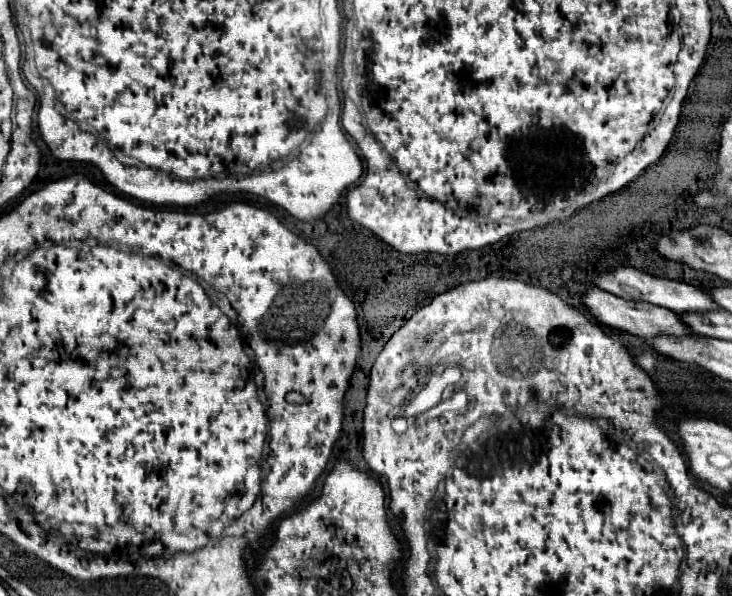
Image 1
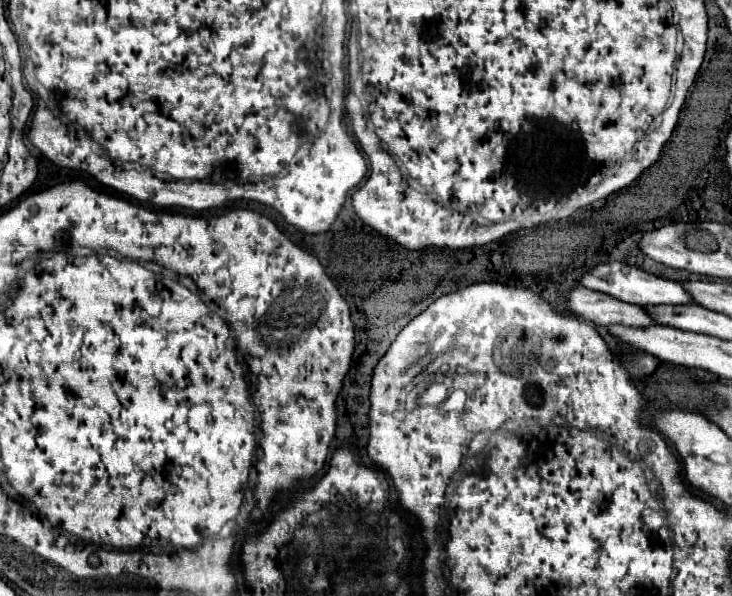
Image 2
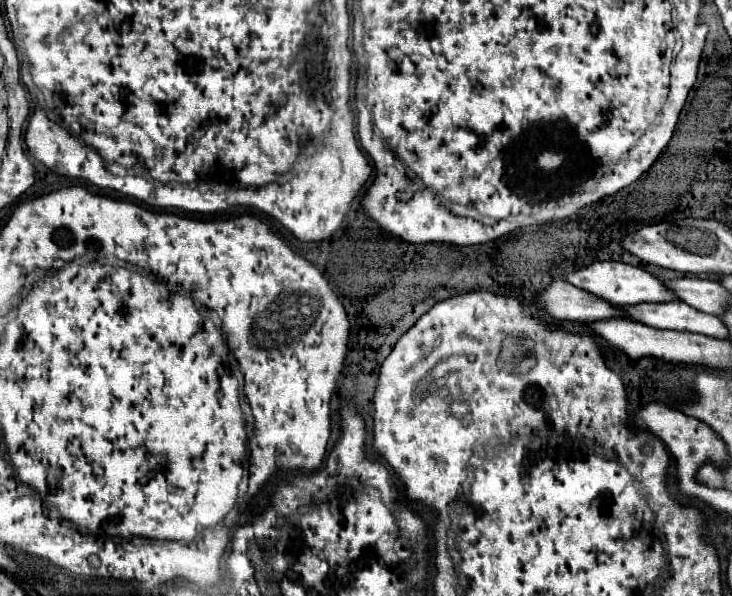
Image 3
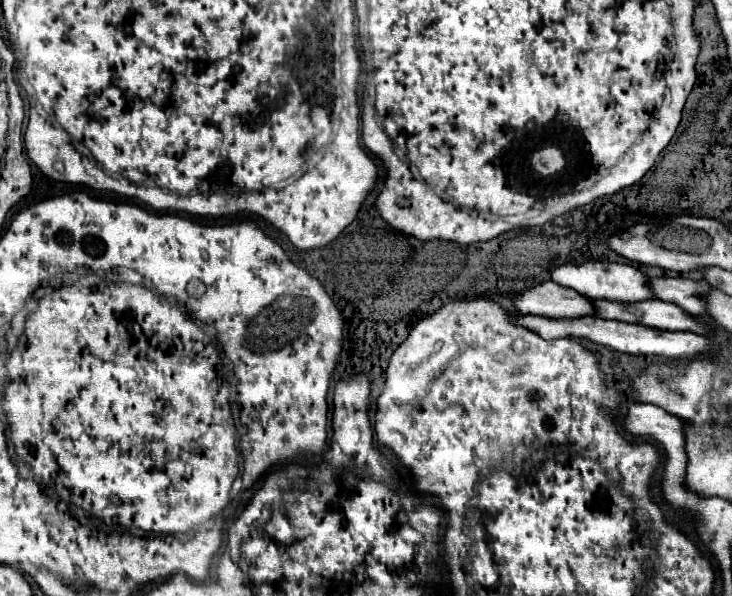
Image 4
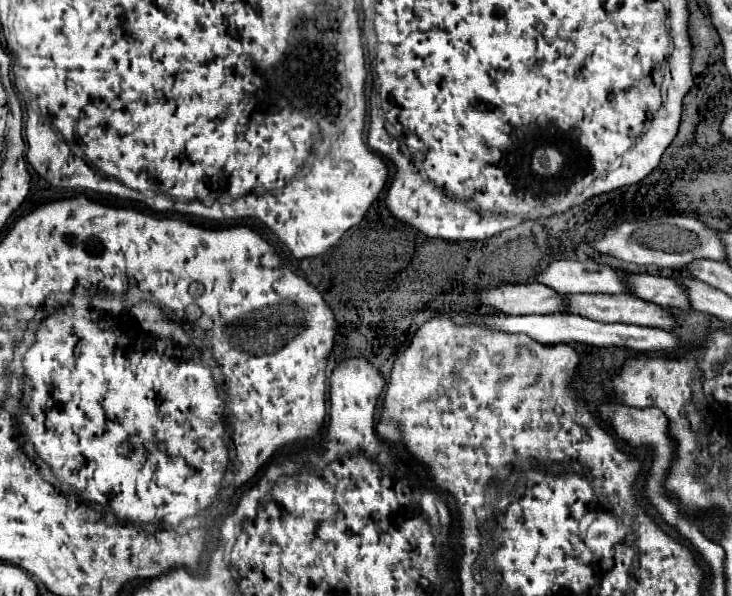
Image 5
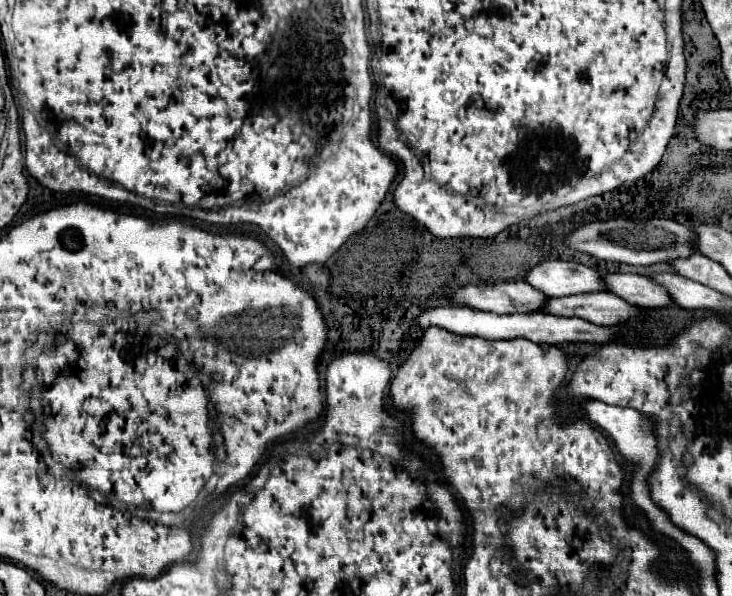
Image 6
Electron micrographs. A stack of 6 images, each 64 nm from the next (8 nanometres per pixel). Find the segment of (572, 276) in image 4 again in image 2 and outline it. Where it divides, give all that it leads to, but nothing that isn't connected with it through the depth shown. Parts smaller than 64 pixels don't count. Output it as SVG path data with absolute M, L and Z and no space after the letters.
M604 262L594 266L592 270L584 272L578 278L578 284L588 288L588 290L596 290L596 292L604 292L620 302L628 302L628 304L638 304L638 306L646 306L646 304L692 304L692 298L686 294L686 290L682 290L682 286L678 282L648 274L636 266L630 266L626 262Z

